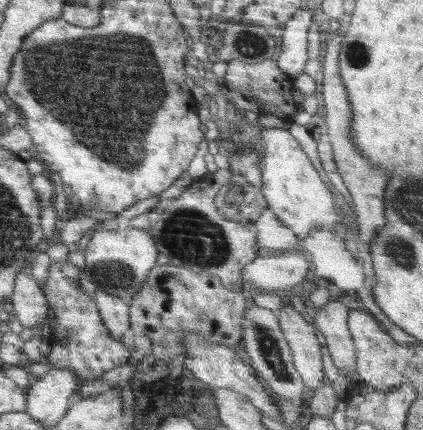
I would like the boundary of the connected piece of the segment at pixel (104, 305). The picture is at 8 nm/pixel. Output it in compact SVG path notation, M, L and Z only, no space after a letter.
M97 291L95 304L99 306L99 314L102 316L109 334L115 340L122 340L123 334L130 329L129 303L117 296Z

